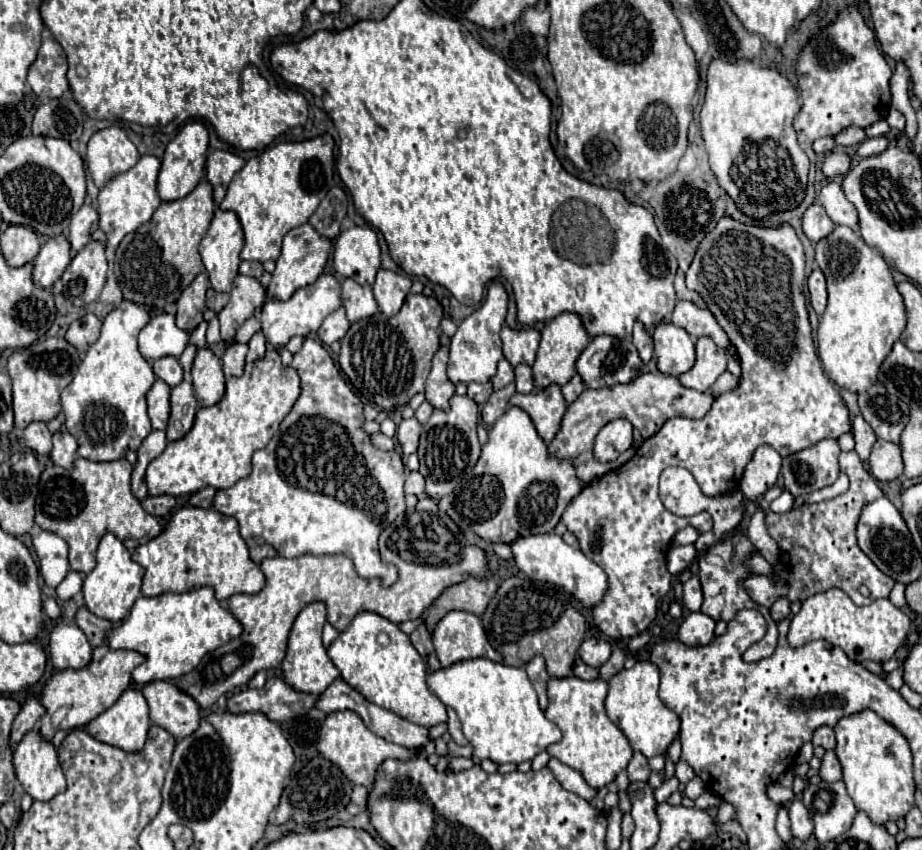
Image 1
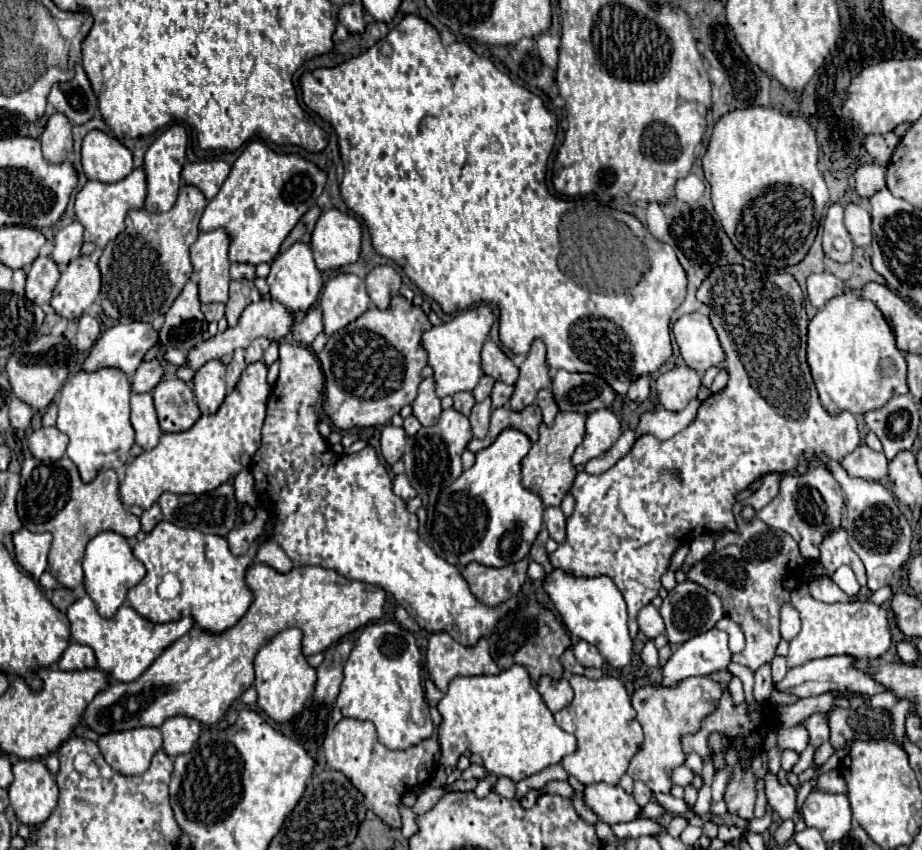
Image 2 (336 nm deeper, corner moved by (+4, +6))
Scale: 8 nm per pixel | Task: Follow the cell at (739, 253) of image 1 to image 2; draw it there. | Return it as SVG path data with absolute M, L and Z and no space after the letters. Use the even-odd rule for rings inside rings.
M722 266L722 268L716 268L702 282L702 286L698 288L696 296L698 296L700 302L704 302L706 306L710 306L710 310L712 310L712 316L710 316L712 326L718 332L720 344L722 344L722 348L726 352L726 362L724 364L726 364L726 368L730 372L730 380L728 380L726 388L722 392L718 392L718 394L712 394L708 400L704 400L702 406L700 406L700 410L698 410L698 416L694 418L694 422L688 424L686 428L682 428L672 438L658 440L652 434L642 434L634 442L632 450L626 456L622 456L604 474L590 476L586 472L578 472L578 476L576 476L576 492L572 490L576 506L574 506L572 516L568 518L568 526L566 526L568 536L566 536L566 542L560 544L554 554L550 554L552 566L554 568L562 568L570 576L608 576L616 584L616 588L622 592L622 596L626 600L626 606L628 606L628 628L630 628L630 636L632 638L636 638L636 634L638 634L636 614L638 614L638 610L642 606L650 604L650 600L654 596L658 596L658 590L662 586L660 578L668 570L672 554L682 544L690 544L690 540L696 538L696 536L702 536L702 534L708 534L708 532L732 532L732 506L734 506L734 498L738 496L738 492L746 490L756 478L760 478L764 474L770 474L770 472L794 472L798 468L798 464L800 464L802 458L808 462L808 468L824 466L820 462L820 458L816 458L820 454L826 454L830 460L842 462L844 456L848 456L860 444L860 436L858 436L858 428L856 428L856 418L850 412L842 412L840 416L830 416L822 408L822 404L818 400L818 392L816 392L816 386L812 382L810 368L808 368L808 362L806 362L806 326L808 326L808 318L806 318L806 310L804 310L804 292L800 290L798 282L792 276L782 274L782 288L780 288L778 284L774 284L770 278L766 278L760 272L746 270L744 266Z

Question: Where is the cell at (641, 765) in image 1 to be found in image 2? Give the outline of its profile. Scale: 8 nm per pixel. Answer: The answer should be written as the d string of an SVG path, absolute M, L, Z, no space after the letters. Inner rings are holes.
M636 782L634 784L634 792L632 792L632 796L634 796L634 800L636 800L636 804L640 806L640 808L644 808L650 800L652 800L652 792L642 784L642 782Z

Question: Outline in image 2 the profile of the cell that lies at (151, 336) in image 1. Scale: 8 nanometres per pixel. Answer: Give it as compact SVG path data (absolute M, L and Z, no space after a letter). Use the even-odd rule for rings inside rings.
M146 322L116 324L96 340L82 370L94 372L100 368L120 368L128 376L134 376L144 354L156 342L158 332Z

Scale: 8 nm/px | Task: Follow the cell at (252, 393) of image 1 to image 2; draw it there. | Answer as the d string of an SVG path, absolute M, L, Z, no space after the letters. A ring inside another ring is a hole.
M250 364L238 386L226 396L220 410L212 416L200 416L200 420L186 432L162 434L154 450L142 452L126 466L126 476L120 484L120 496L124 506L140 506L148 510L164 492L174 494L204 494L216 490L220 484L232 480L242 468L250 466L250 460L260 448L260 430L266 416L266 402L270 386L266 382L266 364Z

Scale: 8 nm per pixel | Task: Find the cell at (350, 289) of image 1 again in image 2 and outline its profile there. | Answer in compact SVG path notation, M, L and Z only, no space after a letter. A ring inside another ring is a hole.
M338 274L324 284L320 294L320 310L324 334L330 336L346 324L362 316L370 306L364 280L356 274Z

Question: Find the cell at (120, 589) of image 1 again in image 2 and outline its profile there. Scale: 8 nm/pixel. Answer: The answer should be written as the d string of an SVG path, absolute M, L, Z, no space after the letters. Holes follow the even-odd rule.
M100 532L98 536L94 536L86 546L82 566L84 566L86 592L94 600L98 614L102 618L114 616L114 612L124 604L128 590L146 576L146 568L140 560L134 558L128 540L116 532Z

